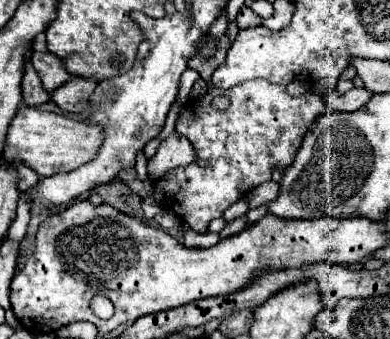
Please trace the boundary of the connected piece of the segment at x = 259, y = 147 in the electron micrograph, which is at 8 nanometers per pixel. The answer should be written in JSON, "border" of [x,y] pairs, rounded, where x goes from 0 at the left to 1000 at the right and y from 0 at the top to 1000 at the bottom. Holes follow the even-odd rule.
{"border":[[[646,233],[579,268],[533,257],[523,286],[487,292],[462,322],[451,386],[487,410],[503,469],[477,493],[436,499],[400,534],[400,558],[415,563],[415,605],[441,617],[497,681],[528,687],[533,658],[569,640],[656,540],[692,534],[703,499],[728,504],[749,487],[779,392],[831,333],[836,310],[815,274],[744,286],[728,257],[682,233]],[[554,280],[579,280],[590,316],[574,327],[549,322],[544,292]]]}

